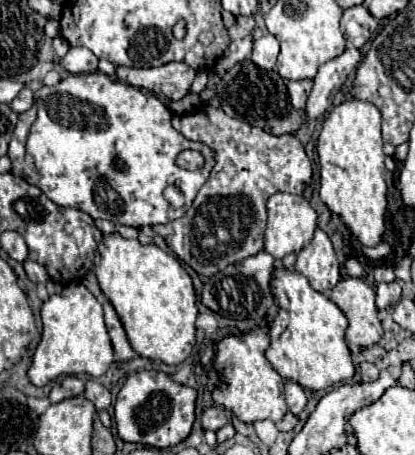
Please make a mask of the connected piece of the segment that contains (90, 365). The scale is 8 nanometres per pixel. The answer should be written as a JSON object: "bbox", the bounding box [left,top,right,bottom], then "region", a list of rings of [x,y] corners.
{"bbox":[27,283,115,387],"region":[[[83,283],[65,287],[59,295],[51,295],[41,307],[41,319],[41,343],[37,345],[33,363],[27,373],[33,385],[43,387],[59,375],[87,373],[91,377],[99,377],[115,361],[113,345],[109,343],[109,333],[103,323],[103,307]]]}

